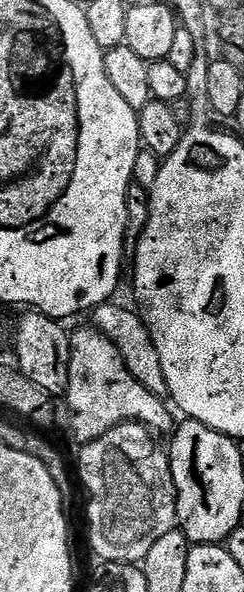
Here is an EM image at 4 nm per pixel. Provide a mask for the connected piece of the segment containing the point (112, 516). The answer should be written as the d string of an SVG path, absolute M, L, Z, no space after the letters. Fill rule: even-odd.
M121 423L104 437L85 444L78 455L76 475L90 494L86 515L90 518L90 547L99 555L99 560L108 563L137 563L145 559L148 549L164 537L164 533L175 530L178 522L177 497L173 481L172 465L165 446L154 439L144 423Z

